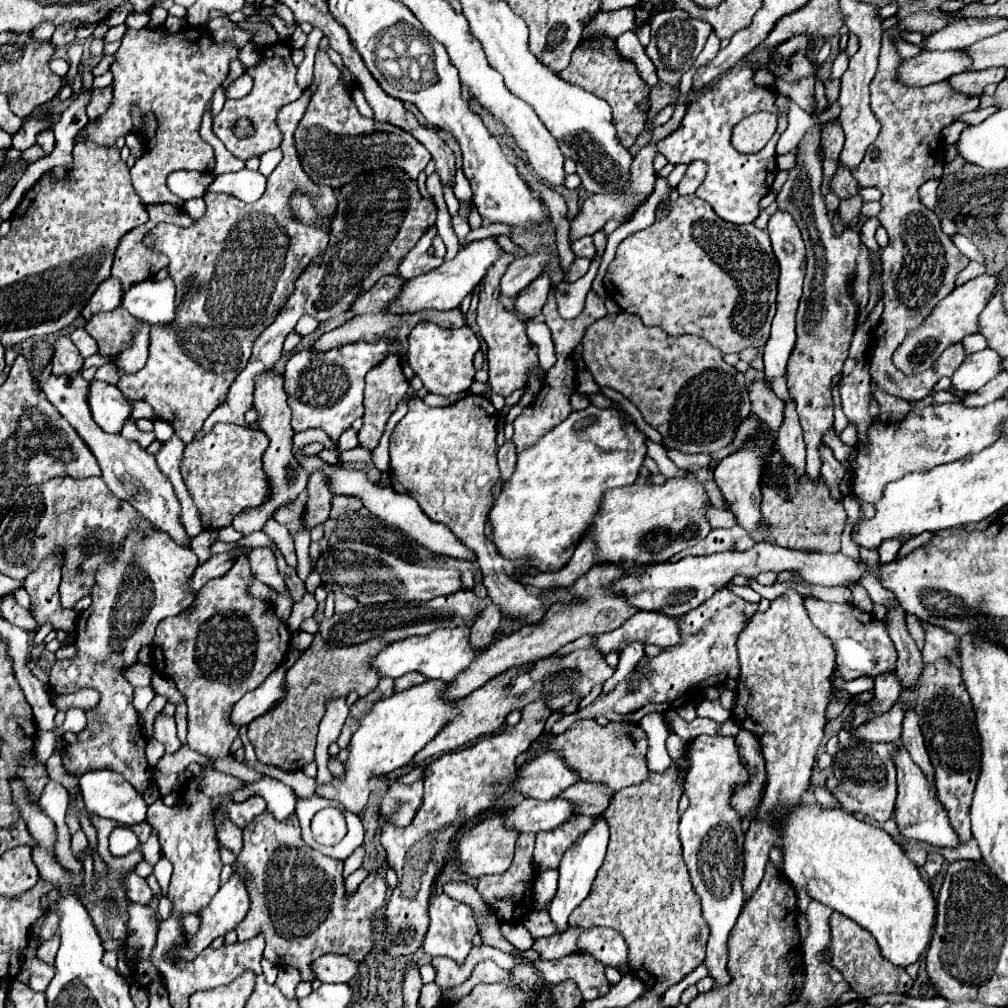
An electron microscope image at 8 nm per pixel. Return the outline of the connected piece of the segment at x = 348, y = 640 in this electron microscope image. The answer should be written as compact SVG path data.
M458 590L448 596L432 598L430 602L394 600L386 604L358 606L352 612L324 618L312 646L286 672L288 696L268 714L250 722L248 738L258 760L282 770L302 770L302 766L314 760L318 722L324 716L326 698L346 696L350 690L356 690L358 696L372 692L380 676L368 662L380 652L380 648L400 638L430 634L436 628L472 626L472 620L476 620L488 604L492 604L490 598L480 600L472 590Z

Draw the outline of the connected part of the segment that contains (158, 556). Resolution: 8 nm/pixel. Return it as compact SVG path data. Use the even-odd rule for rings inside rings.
M134 528L124 544L120 544L120 556L112 560L112 564L100 564L96 572L96 588L92 590L92 606L86 612L78 614L76 620L76 656L68 660L58 660L50 670L50 686L54 690L74 692L80 688L94 688L100 692L100 704L94 710L88 710L88 728L78 734L78 742L70 744L68 756L64 756L64 766L76 774L76 778L88 770L114 770L122 774L138 792L144 792L150 786L152 770L144 756L146 738L138 730L138 712L132 706L134 686L126 680L124 670L138 662L140 648L152 642L156 626L160 620L168 616L178 616L184 612L192 600L196 598L194 592L188 592L188 576L198 566L198 558L190 548L178 546L168 534L156 530L148 532L150 536L140 536L140 530Z

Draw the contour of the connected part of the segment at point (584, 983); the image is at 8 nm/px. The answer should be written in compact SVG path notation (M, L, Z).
M574 952L560 960L538 962L538 970L548 982L564 982L568 978L576 980L584 1000L596 1000L610 990L610 984L604 976L604 964L592 960L586 952Z

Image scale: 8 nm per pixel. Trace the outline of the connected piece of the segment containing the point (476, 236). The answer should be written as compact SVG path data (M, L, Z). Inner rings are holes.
M497 223L497 224L490 224L484 227L482 226L475 230L471 229L463 245L466 246L468 243L472 241L492 237L498 234L504 234L510 236L510 233L511 233L511 228L506 224Z

